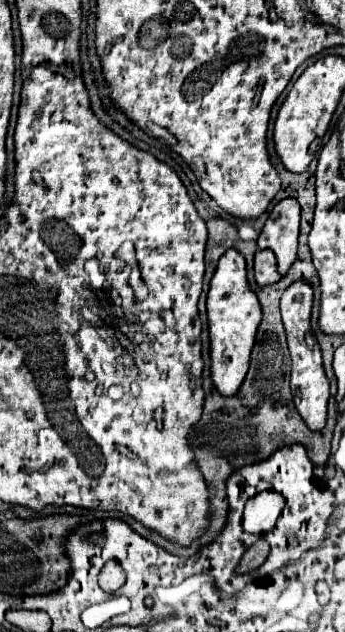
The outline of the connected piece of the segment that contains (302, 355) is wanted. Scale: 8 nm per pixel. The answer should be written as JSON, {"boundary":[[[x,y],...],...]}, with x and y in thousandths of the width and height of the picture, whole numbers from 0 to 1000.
{"boundary":[[[884,445],[843,448],[820,470],[814,470],[814,502],[820,514],[832,524],[832,543],[838,543],[838,559],[843,559],[843,619],[849,619],[849,634],[890,669],[901,682],[930,682],[942,676],[948,663],[948,634],[954,634],[954,603],[936,590],[936,571],[930,571],[930,552],[901,527],[901,483],[907,483],[907,457]]]}

